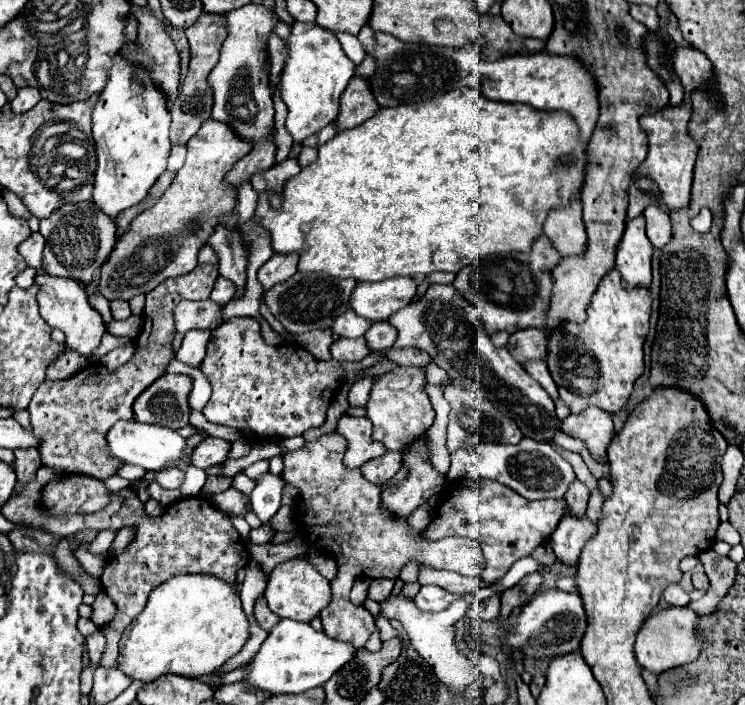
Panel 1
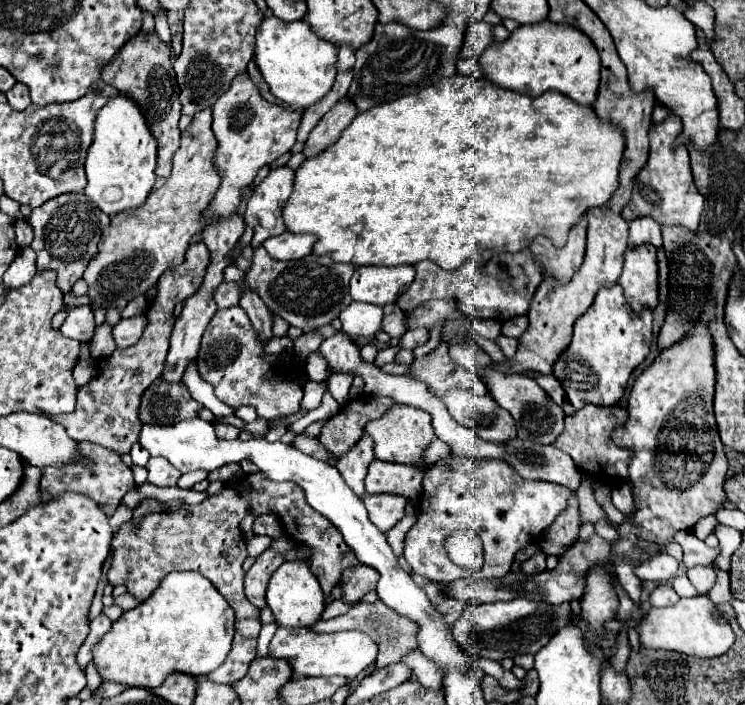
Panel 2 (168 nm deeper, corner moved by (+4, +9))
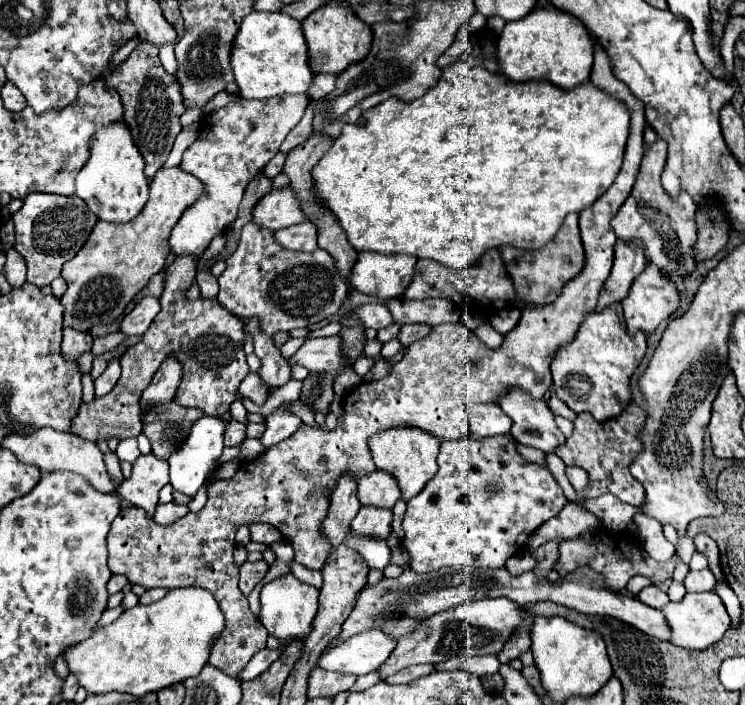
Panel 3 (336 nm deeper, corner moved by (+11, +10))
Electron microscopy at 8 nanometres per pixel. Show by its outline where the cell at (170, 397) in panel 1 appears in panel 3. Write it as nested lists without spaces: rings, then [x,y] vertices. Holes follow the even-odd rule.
[[[175,401],[167,405],[157,405],[143,415],[143,433],[151,441],[153,453],[167,461],[173,449],[181,447],[181,441],[189,435],[193,421],[201,419],[201,409],[179,407]]]

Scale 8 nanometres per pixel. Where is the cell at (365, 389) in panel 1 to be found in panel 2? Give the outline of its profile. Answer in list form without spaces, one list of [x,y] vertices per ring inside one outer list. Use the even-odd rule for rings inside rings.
[[[392,346],[382,348],[382,350],[378,352],[376,360],[374,360],[374,366],[378,366],[378,368],[380,368],[380,366],[384,366],[384,364],[388,364],[388,362],[394,362],[396,352],[398,352],[398,346],[396,346],[396,348],[392,348]]]

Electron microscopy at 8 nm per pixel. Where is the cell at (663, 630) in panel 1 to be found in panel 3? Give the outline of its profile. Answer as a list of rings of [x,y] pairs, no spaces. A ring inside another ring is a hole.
[[[715,591],[709,593],[687,593],[679,603],[667,603],[663,607],[667,623],[671,627],[671,643],[683,649],[707,649],[717,643],[723,633],[729,629],[729,615]]]

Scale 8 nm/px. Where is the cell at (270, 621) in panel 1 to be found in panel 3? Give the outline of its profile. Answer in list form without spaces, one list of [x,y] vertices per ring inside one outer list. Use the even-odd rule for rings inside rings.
[[[247,561],[241,565],[241,579],[239,579],[239,589],[249,595],[253,591],[253,587],[265,577],[265,573],[269,571],[269,565],[265,561]]]

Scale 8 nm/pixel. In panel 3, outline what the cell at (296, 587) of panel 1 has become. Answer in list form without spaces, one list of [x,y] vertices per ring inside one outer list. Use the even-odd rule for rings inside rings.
[[[285,575],[285,577],[265,583],[261,587],[259,621],[267,627],[269,635],[277,637],[279,641],[307,637],[311,633],[311,623],[317,615],[317,599],[319,599],[319,591],[313,585],[301,583],[293,575]]]

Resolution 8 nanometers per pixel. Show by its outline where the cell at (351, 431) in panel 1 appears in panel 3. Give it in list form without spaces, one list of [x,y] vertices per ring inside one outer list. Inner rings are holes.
[[[341,477],[337,489],[331,497],[331,507],[321,523],[321,535],[329,539],[329,545],[339,545],[345,539],[345,529],[349,529],[353,517],[359,511],[357,483],[349,477]]]

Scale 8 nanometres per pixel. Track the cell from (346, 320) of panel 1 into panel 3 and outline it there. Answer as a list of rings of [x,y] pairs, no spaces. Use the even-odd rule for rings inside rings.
[[[369,303],[369,305],[361,305],[357,309],[357,317],[363,321],[365,327],[371,327],[375,331],[379,329],[385,329],[389,327],[393,321],[391,317],[391,311],[387,305],[381,305],[381,303]]]

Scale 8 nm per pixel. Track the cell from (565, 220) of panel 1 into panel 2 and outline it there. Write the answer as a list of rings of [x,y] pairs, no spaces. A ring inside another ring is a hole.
[[[582,216],[578,224],[568,232],[568,242],[562,248],[556,248],[550,238],[534,238],[530,244],[530,250],[534,254],[534,260],[544,266],[544,274],[554,276],[562,284],[568,282],[580,268],[584,260],[586,250],[586,218]]]

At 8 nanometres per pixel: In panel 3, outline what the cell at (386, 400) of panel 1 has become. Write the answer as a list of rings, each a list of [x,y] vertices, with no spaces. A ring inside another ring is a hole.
[[[399,427],[399,429],[389,429],[383,433],[377,433],[369,439],[369,449],[373,455],[373,463],[379,471],[391,473],[401,489],[401,499],[409,501],[421,489],[435,477],[437,473],[437,455],[439,455],[439,439],[423,433],[421,429],[415,427]]]

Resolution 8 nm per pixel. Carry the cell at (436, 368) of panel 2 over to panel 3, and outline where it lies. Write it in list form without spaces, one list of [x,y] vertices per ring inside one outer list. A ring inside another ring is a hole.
[[[601,45],[595,47],[591,81],[627,105],[631,113],[631,133],[625,149],[625,161],[617,179],[603,193],[603,197],[579,213],[587,265],[581,275],[563,287],[561,295],[551,305],[523,309],[521,321],[503,337],[503,343],[497,349],[489,349],[485,343],[481,343],[481,339],[463,323],[445,323],[433,327],[425,339],[405,349],[403,359],[393,365],[387,377],[361,383],[344,396],[343,419],[339,419],[335,431],[303,425],[293,437],[269,447],[263,457],[243,463],[229,481],[215,481],[207,489],[209,499],[199,513],[187,513],[165,527],[147,519],[145,511],[139,507],[123,509],[115,517],[107,537],[111,573],[127,575],[131,583],[147,589],[203,587],[217,599],[225,617],[225,629],[211,649],[211,665],[219,667],[231,677],[237,677],[251,657],[265,649],[269,637],[267,629],[251,613],[247,597],[237,587],[239,567],[233,563],[231,555],[235,549],[235,533],[241,525],[265,521],[277,527],[293,545],[295,561],[299,565],[305,565],[307,569],[321,569],[332,549],[327,538],[319,535],[319,525],[325,519],[329,497],[339,477],[349,475],[357,481],[376,469],[367,447],[367,439],[371,435],[391,427],[417,427],[425,433],[431,433],[439,441],[463,439],[471,433],[467,419],[469,403],[497,403],[505,389],[521,389],[531,397],[541,399],[551,387],[549,365],[557,349],[573,341],[581,321],[585,319],[585,313],[595,309],[599,291],[611,273],[617,235],[609,221],[629,197],[645,153],[643,105],[629,93],[625,83],[613,77],[611,61]]]

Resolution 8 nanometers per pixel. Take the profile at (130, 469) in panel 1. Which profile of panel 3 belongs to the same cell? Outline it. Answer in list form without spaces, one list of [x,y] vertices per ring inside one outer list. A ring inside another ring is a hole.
[[[133,437],[127,439],[127,441],[121,441],[115,453],[121,461],[129,461],[129,463],[133,463],[141,455],[139,449],[137,449],[137,439],[133,439]]]

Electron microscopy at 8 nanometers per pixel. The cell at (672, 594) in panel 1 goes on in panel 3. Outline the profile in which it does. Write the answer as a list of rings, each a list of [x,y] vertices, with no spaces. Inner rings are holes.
[[[649,585],[649,587],[641,589],[641,593],[637,595],[637,599],[643,601],[645,605],[649,605],[649,607],[655,607],[655,609],[661,609],[661,607],[665,607],[669,603],[667,593],[661,591],[657,585]]]

